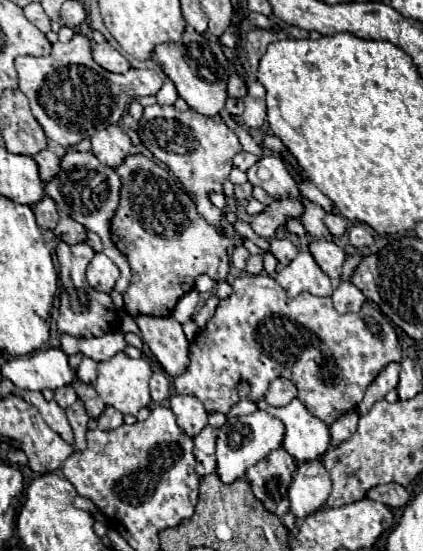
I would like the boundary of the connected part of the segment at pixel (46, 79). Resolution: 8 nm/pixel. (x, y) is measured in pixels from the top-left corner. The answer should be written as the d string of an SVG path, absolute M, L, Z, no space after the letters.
M76 35L68 43L54 43L48 57L18 57L16 69L20 91L28 97L34 117L46 137L62 147L72 147L100 131L100 127L118 123L122 117L122 99L156 95L162 87L160 75L150 69L132 69L132 73L124 75L106 71L92 59L90 41L84 35Z

